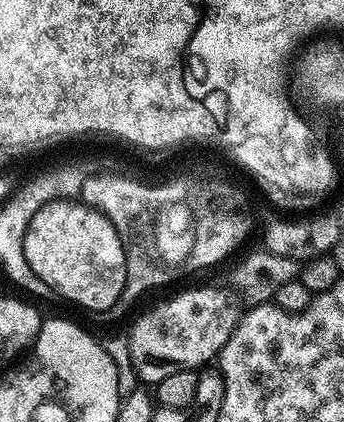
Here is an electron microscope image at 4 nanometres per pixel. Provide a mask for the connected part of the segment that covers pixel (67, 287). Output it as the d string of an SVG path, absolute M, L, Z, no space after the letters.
M57 200L48 202L42 208L38 208L38 212L34 212L34 216L30 220L30 224L26 228L26 236L24 237L24 255L30 264L30 268L38 275L46 284L50 284L53 295L65 298L68 302L73 302L76 306L81 306L84 310L104 310L111 311L112 306L119 300L124 291L126 284L126 268L124 267L124 249L122 248L122 240L118 236L118 232L114 232L114 224L110 224L110 220L106 220L105 214L96 210L93 206L84 205L80 200Z

